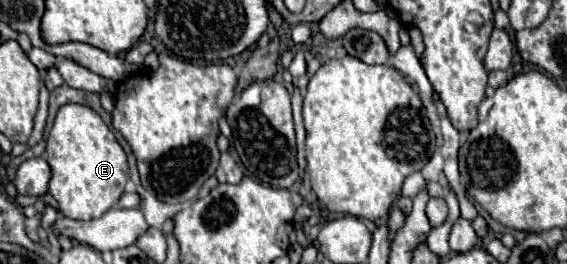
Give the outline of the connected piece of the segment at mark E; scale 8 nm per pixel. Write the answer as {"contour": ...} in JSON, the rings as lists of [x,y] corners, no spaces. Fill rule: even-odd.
{"contour":[[[78,103],[60,107],[48,135],[46,161],[52,169],[50,193],[58,201],[62,215],[70,219],[88,221],[100,217],[114,207],[128,181],[126,153],[114,133],[94,109]]]}

